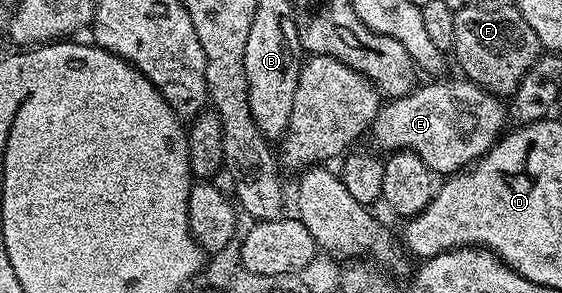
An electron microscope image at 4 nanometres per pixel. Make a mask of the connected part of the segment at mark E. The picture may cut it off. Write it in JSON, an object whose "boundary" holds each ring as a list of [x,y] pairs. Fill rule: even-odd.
{"boundary":[[[459,80],[432,81],[404,97],[385,100],[372,120],[370,137],[384,151],[411,149],[436,175],[451,175],[469,168],[496,144],[505,130],[506,105],[473,81]]]}

